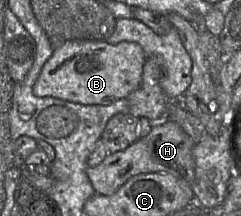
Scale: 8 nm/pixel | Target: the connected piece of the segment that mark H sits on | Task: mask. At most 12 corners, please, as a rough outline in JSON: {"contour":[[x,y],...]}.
{"contour":[[164,119],[87,175],[113,195],[130,178],[168,173],[192,185],[191,137]]}

